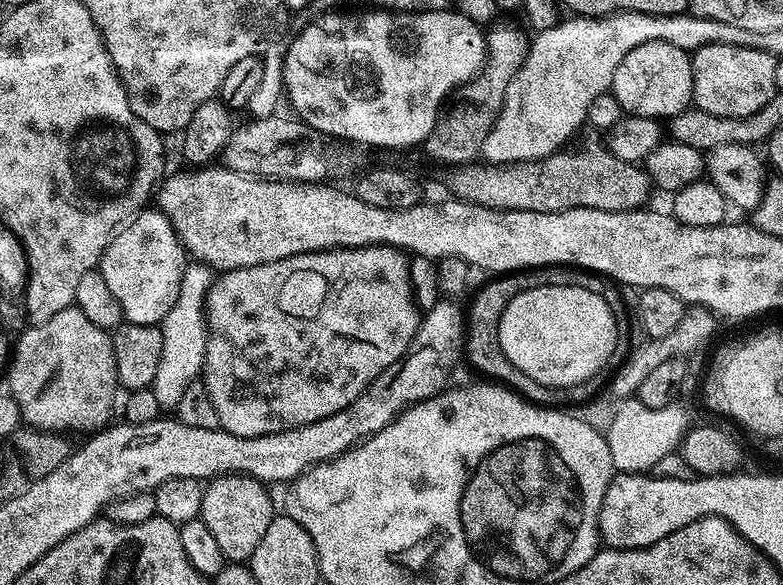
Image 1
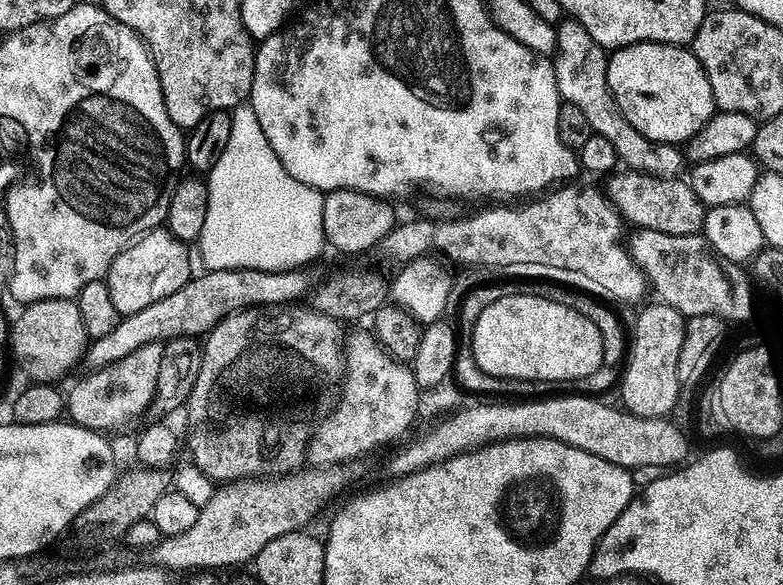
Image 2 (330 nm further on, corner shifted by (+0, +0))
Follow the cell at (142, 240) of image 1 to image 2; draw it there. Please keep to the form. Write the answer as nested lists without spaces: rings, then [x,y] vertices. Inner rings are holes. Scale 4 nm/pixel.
[[[153,230],[144,233],[136,243],[129,246],[110,266],[106,283],[110,290],[110,298],[114,306],[118,306],[121,316],[129,316],[150,302],[158,302],[158,298],[166,298],[166,294],[174,294],[191,280],[194,275],[192,260],[188,257],[189,245],[173,236],[167,230]]]

